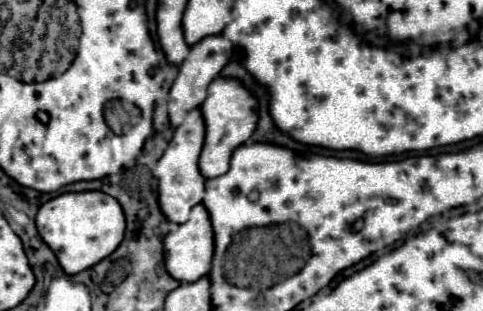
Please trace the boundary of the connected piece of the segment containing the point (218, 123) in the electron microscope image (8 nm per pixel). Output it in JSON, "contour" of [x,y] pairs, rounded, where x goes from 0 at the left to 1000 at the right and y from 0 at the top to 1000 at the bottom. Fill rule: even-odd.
{"contour":[[[453,244],[445,264],[437,264],[429,283],[429,315],[412,341],[424,386],[424,463],[412,502],[412,547],[420,572],[449,572],[474,547],[482,482],[507,463],[532,405],[528,341],[532,322],[491,257],[466,257]]]}

